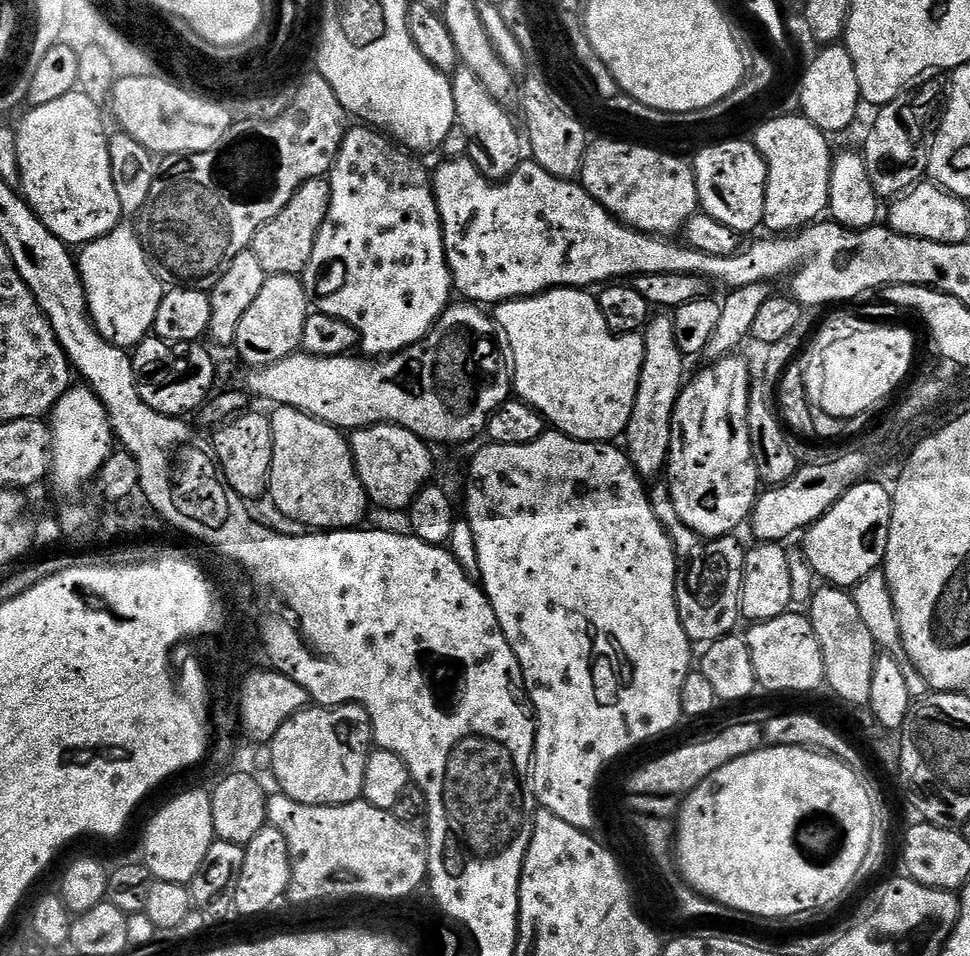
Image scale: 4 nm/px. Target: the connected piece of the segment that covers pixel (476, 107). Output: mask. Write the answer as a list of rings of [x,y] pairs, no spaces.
[[[460,66],[450,76],[454,110],[456,111],[456,124],[462,126],[463,133],[468,139],[467,159],[474,162],[476,169],[485,179],[499,182],[505,180],[508,175],[522,162],[522,132],[512,121],[511,116],[503,109],[501,101],[495,100],[482,82],[478,82],[478,76],[469,68]]]

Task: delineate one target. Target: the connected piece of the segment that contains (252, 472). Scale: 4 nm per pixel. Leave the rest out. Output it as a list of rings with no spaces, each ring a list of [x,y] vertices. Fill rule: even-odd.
[[[245,411],[215,429],[216,437],[212,440],[211,455],[214,457],[220,475],[233,493],[241,501],[256,500],[268,490],[268,475],[272,461],[272,421],[260,412]]]

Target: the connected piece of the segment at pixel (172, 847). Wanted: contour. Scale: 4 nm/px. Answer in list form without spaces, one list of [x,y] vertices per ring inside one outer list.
[[[184,792],[164,804],[144,828],[142,863],[147,866],[153,881],[189,885],[198,874],[198,866],[206,859],[210,846],[217,840],[214,830],[212,798],[205,792]]]

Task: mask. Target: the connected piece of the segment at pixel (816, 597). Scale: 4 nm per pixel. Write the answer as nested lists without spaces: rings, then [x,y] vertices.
[[[820,586],[812,596],[812,612],[810,619],[814,626],[814,634],[818,638],[818,646],[822,646],[824,659],[824,678],[827,687],[832,687],[832,692],[840,700],[848,704],[867,705],[870,698],[870,681],[874,678],[874,662],[878,649],[870,630],[866,630],[866,622],[862,622],[862,614],[856,605],[855,595],[851,591],[835,586]]]

